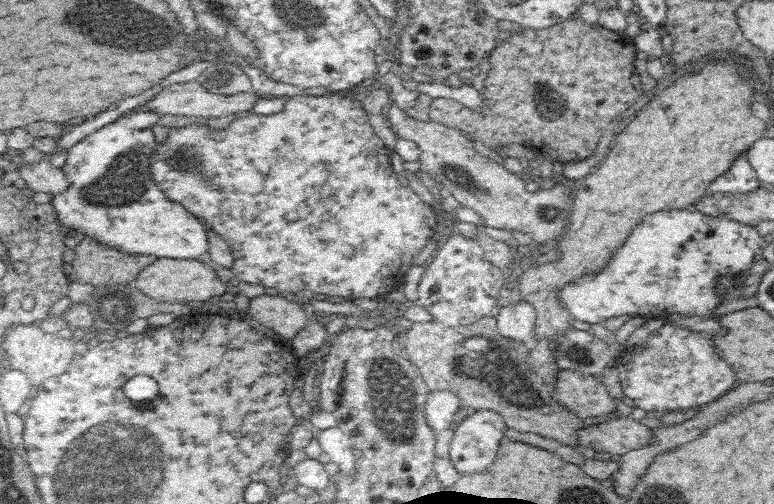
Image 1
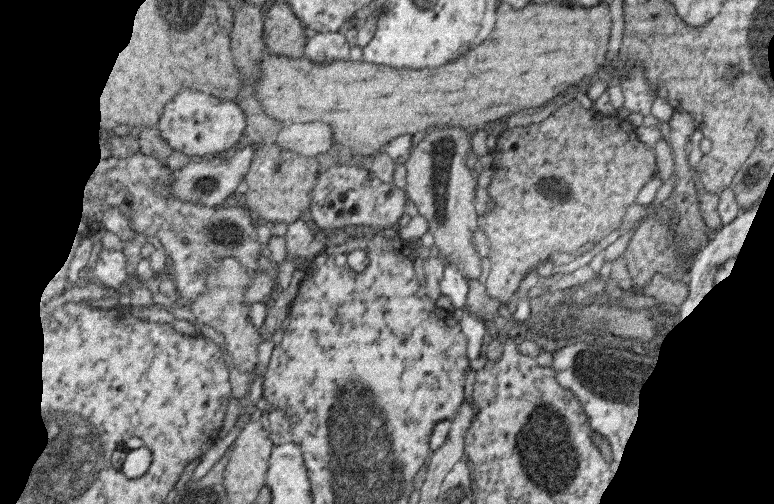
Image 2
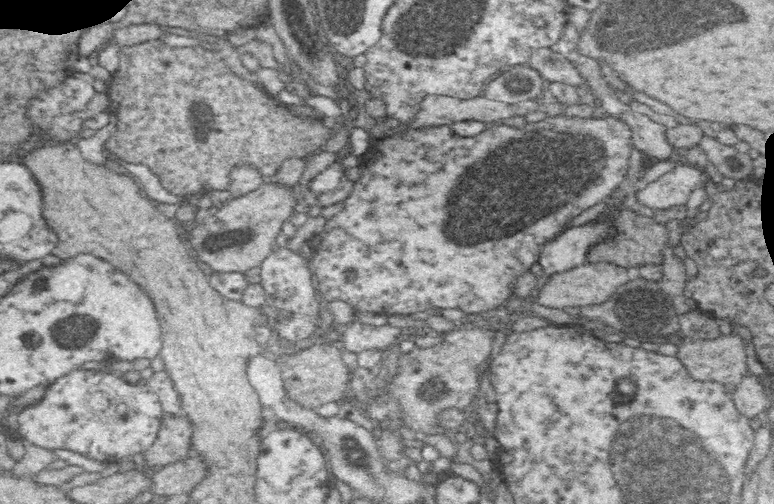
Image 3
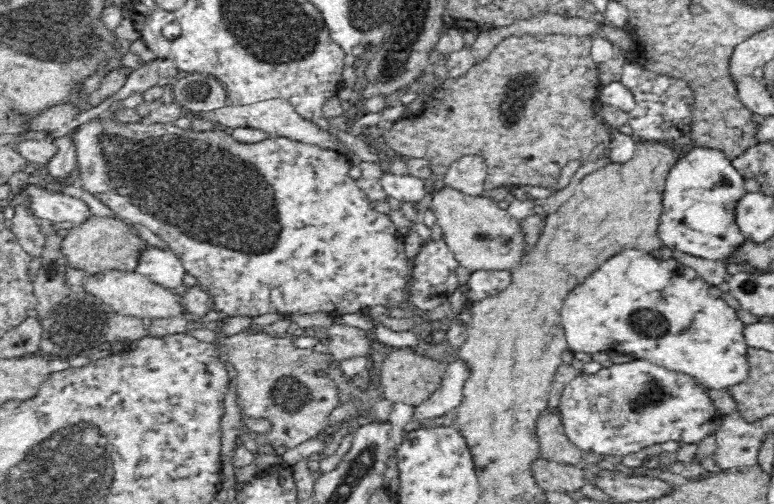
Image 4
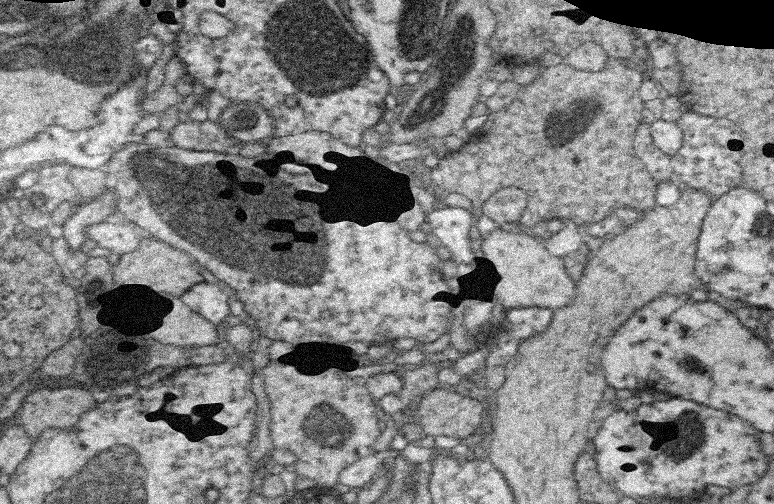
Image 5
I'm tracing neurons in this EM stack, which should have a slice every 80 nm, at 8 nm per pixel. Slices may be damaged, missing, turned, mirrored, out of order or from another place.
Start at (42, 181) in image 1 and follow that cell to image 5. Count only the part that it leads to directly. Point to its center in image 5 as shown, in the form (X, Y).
(120, 239)

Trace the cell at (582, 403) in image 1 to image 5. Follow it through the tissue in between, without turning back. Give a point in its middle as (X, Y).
(593, 489)

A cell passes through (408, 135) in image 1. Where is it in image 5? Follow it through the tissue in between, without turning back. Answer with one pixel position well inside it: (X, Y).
(526, 276)

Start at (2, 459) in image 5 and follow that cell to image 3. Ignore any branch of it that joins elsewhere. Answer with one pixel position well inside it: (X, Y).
(749, 398)

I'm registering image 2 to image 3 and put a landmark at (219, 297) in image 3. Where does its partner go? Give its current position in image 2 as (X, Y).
(392, 132)

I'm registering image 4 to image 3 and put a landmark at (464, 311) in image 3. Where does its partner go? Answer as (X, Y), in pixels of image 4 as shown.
(255, 316)

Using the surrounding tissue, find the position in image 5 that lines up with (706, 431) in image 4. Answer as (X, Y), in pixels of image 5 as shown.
(742, 472)

